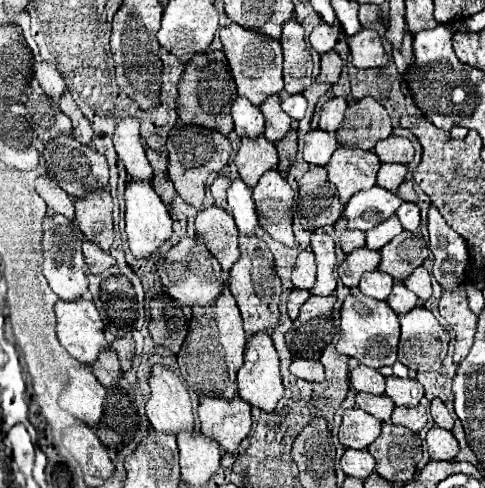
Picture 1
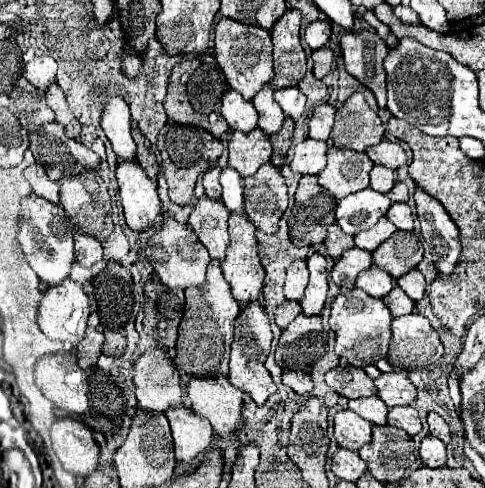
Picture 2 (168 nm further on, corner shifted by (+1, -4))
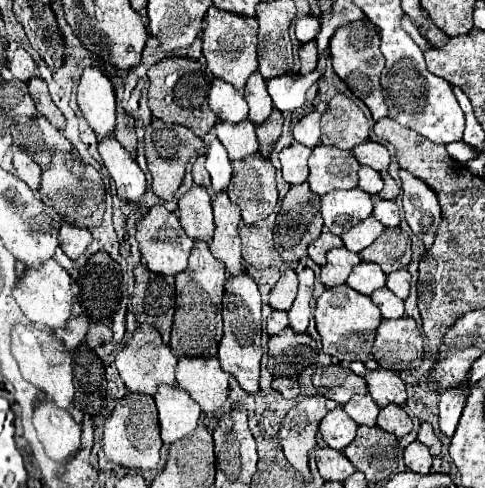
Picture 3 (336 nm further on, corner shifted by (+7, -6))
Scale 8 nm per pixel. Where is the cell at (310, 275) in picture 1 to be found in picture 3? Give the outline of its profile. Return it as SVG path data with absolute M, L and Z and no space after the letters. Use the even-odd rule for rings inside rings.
M285 270L281 274L279 282L269 292L269 306L275 310L289 310L293 304L293 298L297 296L297 274L295 270Z

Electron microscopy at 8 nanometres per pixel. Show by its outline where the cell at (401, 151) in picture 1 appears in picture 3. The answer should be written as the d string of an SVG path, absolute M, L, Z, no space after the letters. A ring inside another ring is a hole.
M365 140L353 148L353 154L359 160L359 164L371 166L377 172L383 172L389 166L389 150L379 142Z

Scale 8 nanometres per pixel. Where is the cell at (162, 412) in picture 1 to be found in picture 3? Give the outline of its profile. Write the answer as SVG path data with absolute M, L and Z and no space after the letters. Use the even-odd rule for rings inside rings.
M139 324L131 336L129 342L123 344L119 354L115 356L115 366L125 382L125 386L131 392L141 392L153 396L157 392L159 382L165 384L177 384L175 382L175 366L177 366L177 356L169 348L169 344L163 344L161 334L153 326Z

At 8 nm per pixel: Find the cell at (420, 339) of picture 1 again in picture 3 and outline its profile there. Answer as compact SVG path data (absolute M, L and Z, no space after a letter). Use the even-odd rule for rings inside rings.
M413 318L381 320L373 344L373 360L395 372L417 368L423 362L423 336Z

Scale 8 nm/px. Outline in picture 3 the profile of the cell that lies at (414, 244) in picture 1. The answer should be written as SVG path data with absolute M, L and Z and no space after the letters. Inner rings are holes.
M385 228L383 234L361 252L363 260L375 262L385 274L397 268L407 268L411 262L411 240L409 234L397 228Z

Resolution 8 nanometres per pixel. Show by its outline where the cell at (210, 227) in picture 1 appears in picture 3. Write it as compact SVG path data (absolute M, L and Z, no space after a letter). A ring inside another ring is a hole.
M193 184L187 194L179 198L179 222L185 234L193 240L209 242L213 238L213 208L211 196L203 186Z

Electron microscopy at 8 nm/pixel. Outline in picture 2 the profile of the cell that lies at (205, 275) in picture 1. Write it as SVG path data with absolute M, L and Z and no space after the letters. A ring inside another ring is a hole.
M167 218L163 226L157 230L157 234L147 242L145 256L149 258L149 264L153 266L155 274L167 288L189 288L189 286L203 286L207 278L207 266L211 264L211 256L207 248L197 240L195 232L191 232L189 226L179 224L173 218Z

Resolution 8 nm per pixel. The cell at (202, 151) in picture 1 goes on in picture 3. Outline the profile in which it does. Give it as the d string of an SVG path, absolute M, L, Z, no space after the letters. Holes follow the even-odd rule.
M157 118L151 120L151 124L145 128L145 156L147 156L147 168L153 176L153 192L161 198L161 200L173 200L173 194L177 192L183 176L185 176L185 166L191 158L191 154L195 154L195 150L203 148L203 140L197 138L189 128L179 126L179 124L165 124Z

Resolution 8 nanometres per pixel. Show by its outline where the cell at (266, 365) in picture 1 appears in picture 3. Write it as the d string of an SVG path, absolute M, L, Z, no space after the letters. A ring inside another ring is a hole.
M243 272L239 276L227 276L223 294L223 338L217 348L221 368L237 378L241 388L249 394L259 392L259 362L261 362L261 296L255 280Z

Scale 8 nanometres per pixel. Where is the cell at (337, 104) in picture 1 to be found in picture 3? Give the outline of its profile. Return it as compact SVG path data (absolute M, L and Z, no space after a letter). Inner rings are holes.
M317 110L305 114L295 126L293 126L293 138L309 148L315 148L319 144L319 118L321 114Z

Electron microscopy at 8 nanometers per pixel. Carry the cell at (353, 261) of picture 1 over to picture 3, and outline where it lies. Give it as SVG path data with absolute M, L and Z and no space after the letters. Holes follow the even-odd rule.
M333 248L327 252L327 264L321 268L319 278L325 286L343 284L357 262L361 262L359 254L349 252L347 248Z

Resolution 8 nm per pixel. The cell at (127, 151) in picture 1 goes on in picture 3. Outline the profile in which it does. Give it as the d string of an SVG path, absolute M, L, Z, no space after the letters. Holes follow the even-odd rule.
M83 68L77 90L77 104L89 126L95 130L97 138L113 136L115 94L111 80L105 76L101 68Z

